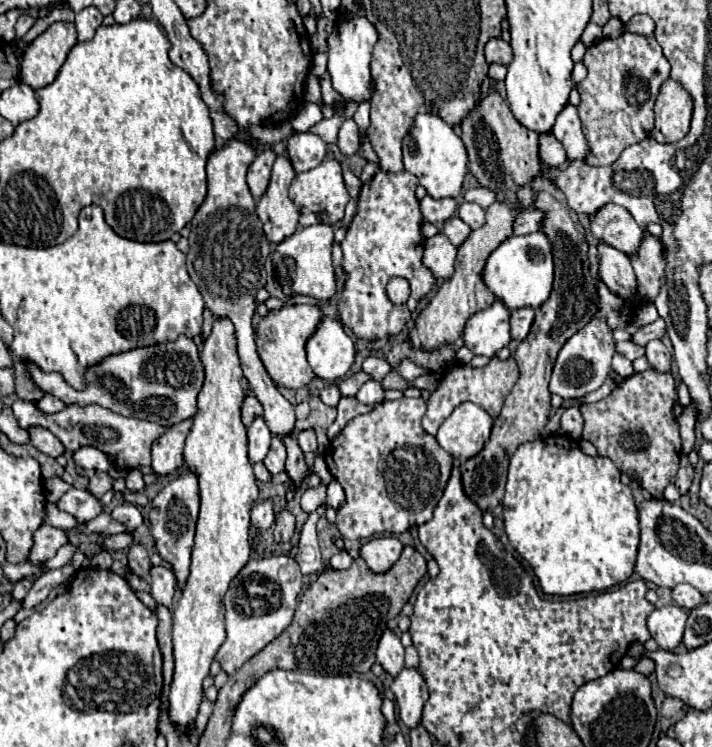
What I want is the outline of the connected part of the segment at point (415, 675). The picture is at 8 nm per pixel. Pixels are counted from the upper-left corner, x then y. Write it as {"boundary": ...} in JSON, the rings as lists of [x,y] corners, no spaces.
{"boundary":[[[404,668],[400,672],[400,676],[394,678],[392,692],[396,696],[400,720],[410,730],[416,728],[420,724],[420,718],[422,718],[422,708],[428,700],[428,690],[426,690],[426,684],[424,684],[420,672]]]}

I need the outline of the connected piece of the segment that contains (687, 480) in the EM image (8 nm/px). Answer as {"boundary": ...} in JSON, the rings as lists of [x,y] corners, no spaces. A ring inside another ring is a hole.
{"boundary":[[[682,454],[682,458],[680,458],[680,470],[678,470],[678,476],[676,476],[674,486],[678,488],[678,492],[680,492],[680,494],[686,494],[686,492],[690,490],[692,480],[694,480],[694,468],[692,468],[692,464],[690,464],[688,456],[686,456],[686,454]]]}

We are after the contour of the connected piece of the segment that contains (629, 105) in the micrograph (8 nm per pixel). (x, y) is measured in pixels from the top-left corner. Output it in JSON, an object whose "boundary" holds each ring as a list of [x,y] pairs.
{"boundary":[[[626,32],[618,38],[604,38],[596,44],[592,44],[586,50],[584,56],[584,66],[588,68],[588,76],[576,86],[580,92],[580,120],[582,120],[582,132],[588,140],[590,146],[590,156],[588,156],[588,164],[592,166],[608,166],[612,164],[626,146],[630,144],[638,144],[646,138],[652,136],[652,128],[654,128],[654,102],[658,98],[660,86],[670,78],[670,62],[664,58],[662,48],[658,46],[658,42],[654,38],[646,38],[640,34],[632,34]]]}

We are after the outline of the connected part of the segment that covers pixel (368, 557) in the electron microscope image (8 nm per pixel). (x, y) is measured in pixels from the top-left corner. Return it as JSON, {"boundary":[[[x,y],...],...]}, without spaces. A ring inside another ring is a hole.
{"boundary":[[[378,538],[378,540],[366,542],[360,548],[360,552],[372,572],[384,574],[398,562],[400,552],[402,552],[402,544],[398,538]]]}

